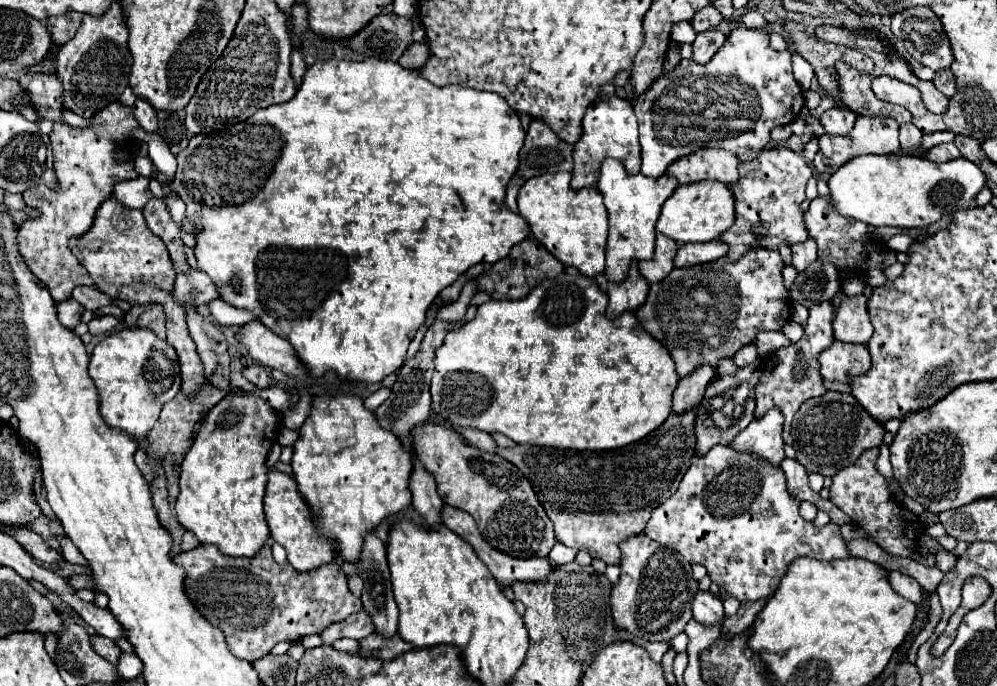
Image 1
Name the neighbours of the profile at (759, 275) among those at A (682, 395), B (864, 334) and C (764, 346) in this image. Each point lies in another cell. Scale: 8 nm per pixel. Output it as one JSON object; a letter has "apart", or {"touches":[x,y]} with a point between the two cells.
{"A":{"touches":[697,367]},"B":"apart","C":{"touches":[765,330]}}

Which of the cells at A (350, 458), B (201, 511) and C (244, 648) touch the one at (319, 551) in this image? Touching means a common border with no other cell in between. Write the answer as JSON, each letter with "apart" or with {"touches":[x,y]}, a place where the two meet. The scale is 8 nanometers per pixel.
{"A":{"touches":[314,516]},"B":{"touches":[263,503]},"C":{"touches":[310,570]}}

